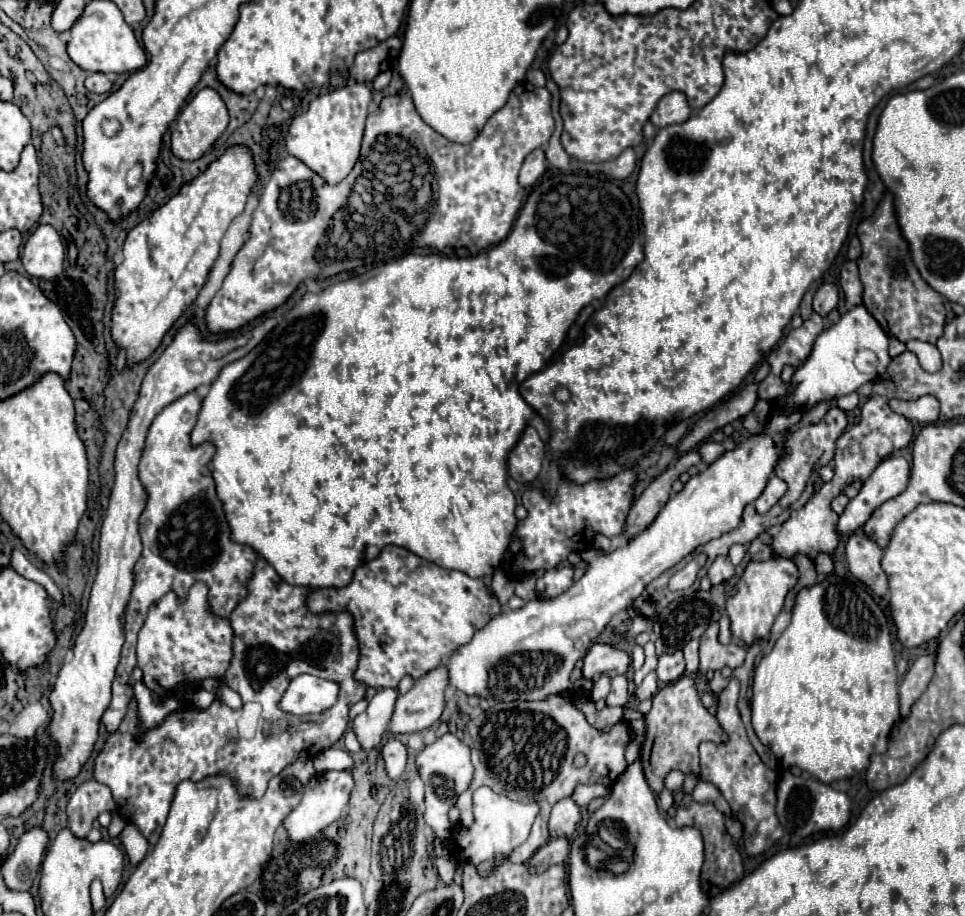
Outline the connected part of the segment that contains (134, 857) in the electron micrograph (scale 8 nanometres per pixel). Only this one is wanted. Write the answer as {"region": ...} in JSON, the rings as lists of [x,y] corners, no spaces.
{"region":[[[126,824],[126,828],[124,828],[124,832],[122,832],[120,838],[122,838],[122,844],[126,846],[130,866],[132,866],[132,868],[138,866],[138,864],[144,860],[146,852],[148,852],[148,842],[146,842],[146,838],[144,838],[144,836],[136,830],[136,826],[132,826],[132,824]]]}

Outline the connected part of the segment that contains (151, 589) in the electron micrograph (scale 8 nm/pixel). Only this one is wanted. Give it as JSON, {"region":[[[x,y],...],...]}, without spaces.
{"region":[[[190,392],[160,412],[146,436],[144,454],[138,466],[140,482],[148,492],[148,500],[140,516],[140,538],[144,550],[134,566],[134,588],[124,610],[126,642],[112,682],[112,702],[102,716],[102,724],[108,732],[118,730],[132,698],[130,676],[136,668],[136,636],[152,604],[168,592],[176,592],[178,600],[184,602],[192,584],[204,582],[208,586],[210,610],[220,618],[230,618],[238,602],[248,596],[248,580],[254,574],[258,554],[250,546],[230,540],[230,528],[210,472],[214,446],[190,446],[190,432],[196,424],[198,410],[200,398],[196,392]]]}

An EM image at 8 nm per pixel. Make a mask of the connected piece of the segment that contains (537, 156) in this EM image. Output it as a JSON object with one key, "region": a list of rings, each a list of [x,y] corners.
{"region":[[[536,148],[534,152],[530,152],[522,164],[518,182],[522,188],[530,188],[546,170],[546,158],[544,158],[544,150]]]}

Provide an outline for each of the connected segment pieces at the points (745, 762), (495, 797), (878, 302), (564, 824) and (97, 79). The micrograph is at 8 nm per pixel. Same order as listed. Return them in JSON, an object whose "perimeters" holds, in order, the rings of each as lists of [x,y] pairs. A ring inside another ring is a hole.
{"perimeters":[[[[730,678],[728,686],[718,696],[716,718],[718,718],[720,726],[728,732],[728,742],[726,744],[714,744],[714,742],[700,744],[700,766],[702,766],[700,778],[712,782],[722,792],[722,796],[730,804],[732,812],[744,826],[746,852],[750,856],[760,856],[782,836],[782,826],[774,812],[778,774],[760,760],[760,756],[756,754],[756,750],[752,748],[752,744],[746,736],[746,728],[744,728],[738,708],[736,708],[738,690],[740,690],[740,682],[736,678]]],[[[480,786],[474,792],[474,824],[470,828],[458,826],[458,830],[448,838],[450,854],[458,862],[472,862],[474,866],[482,862],[492,862],[494,868],[498,868],[502,862],[510,858],[514,848],[526,842],[536,814],[538,814],[536,802],[520,804],[504,794],[496,794],[488,786]]],[[[884,194],[874,214],[868,220],[860,222],[858,238],[862,244],[858,268],[864,286],[864,306],[868,308],[868,312],[878,320],[886,334],[896,336],[898,340],[906,342],[910,338],[918,338],[934,344],[942,336],[942,326],[946,318],[944,298],[920,278],[914,262],[910,260],[908,244],[900,234],[890,194]],[[922,316],[930,316],[932,326],[924,326],[920,322]]],[[[564,798],[554,804],[550,814],[550,834],[552,836],[574,836],[582,820],[580,806],[572,798]]],[[[90,72],[86,76],[86,82],[84,84],[86,84],[86,88],[90,92],[96,92],[96,94],[106,94],[112,88],[112,82],[102,72]]]]}

